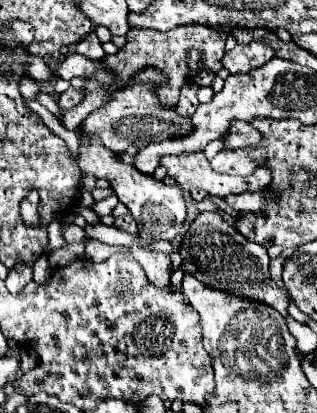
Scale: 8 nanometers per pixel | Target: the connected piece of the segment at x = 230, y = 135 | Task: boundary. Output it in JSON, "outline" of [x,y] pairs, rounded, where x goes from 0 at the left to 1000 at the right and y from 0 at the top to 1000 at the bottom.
{"outline":[[[735,293],[729,308],[710,317],[710,327],[697,332],[697,341],[703,341],[710,361],[792,356],[792,351],[811,351],[817,317],[779,298],[767,298],[767,293]]]}

